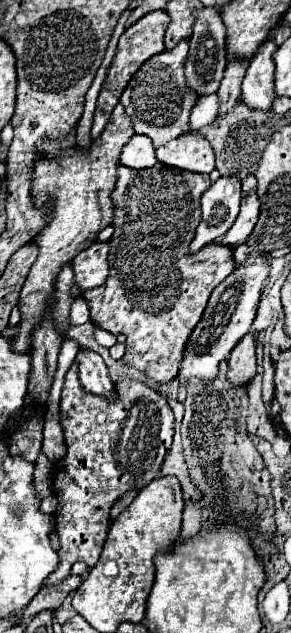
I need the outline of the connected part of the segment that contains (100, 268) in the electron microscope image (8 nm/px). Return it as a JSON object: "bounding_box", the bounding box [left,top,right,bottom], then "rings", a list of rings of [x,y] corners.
{"bounding_box":[73,242,109,290],"rings":[[[95,242],[91,248],[83,250],[73,260],[73,274],[75,274],[75,286],[83,290],[99,288],[107,280],[109,272],[109,244],[107,242]]]}

